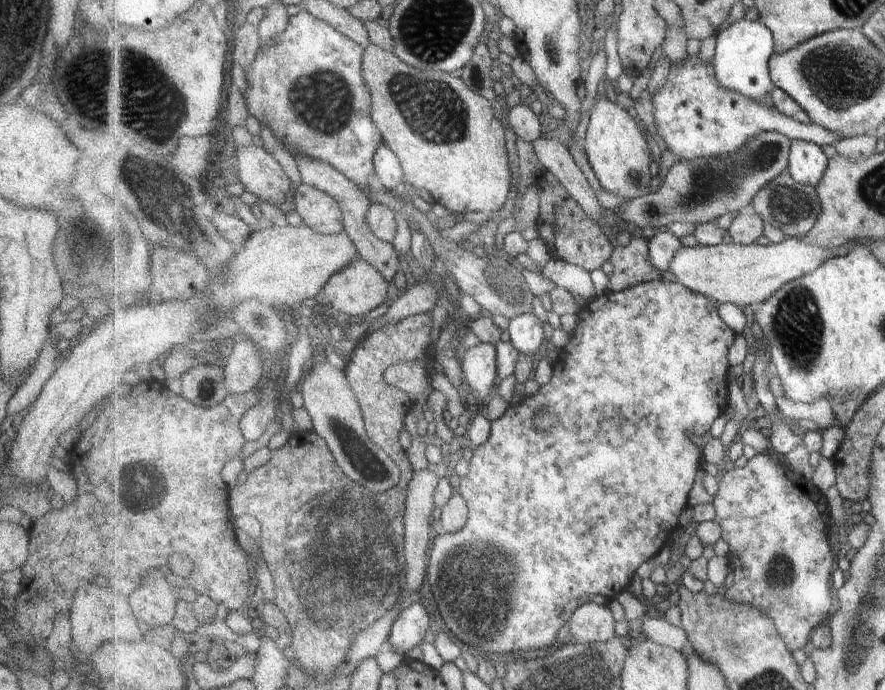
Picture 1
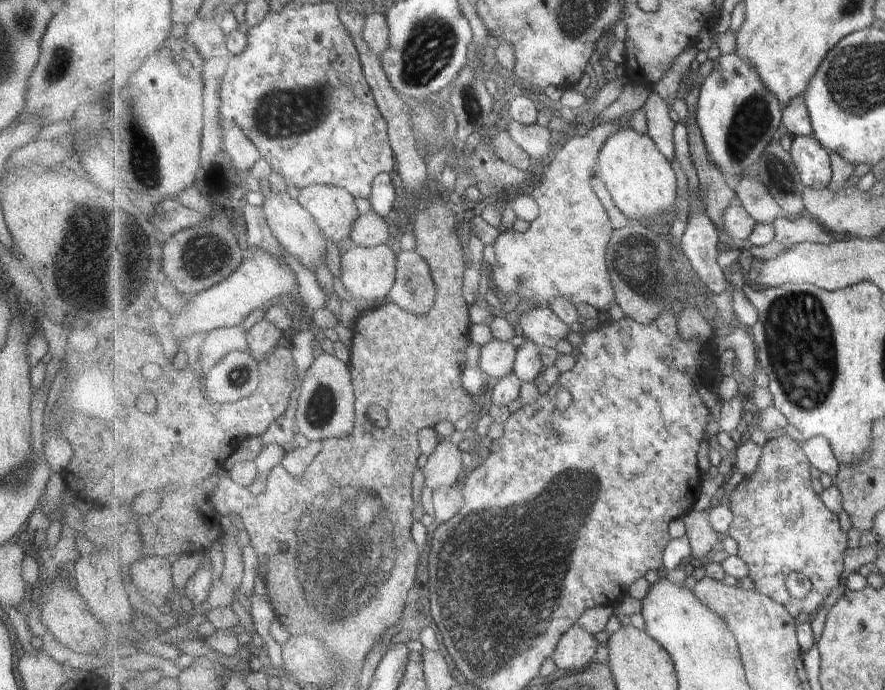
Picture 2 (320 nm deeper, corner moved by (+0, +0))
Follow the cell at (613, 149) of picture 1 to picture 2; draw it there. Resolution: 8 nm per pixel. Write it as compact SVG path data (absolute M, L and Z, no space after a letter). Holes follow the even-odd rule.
M625 128L613 135L598 154L597 175L610 193L618 210L631 221L657 223L662 216L675 210L678 176L671 168L670 160L659 152L650 136L637 134Z

